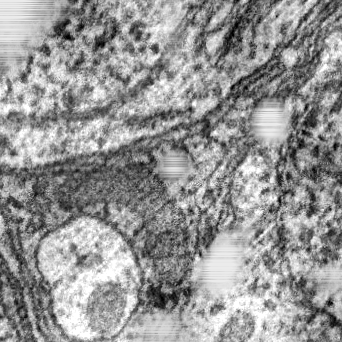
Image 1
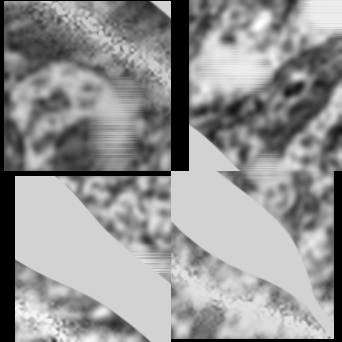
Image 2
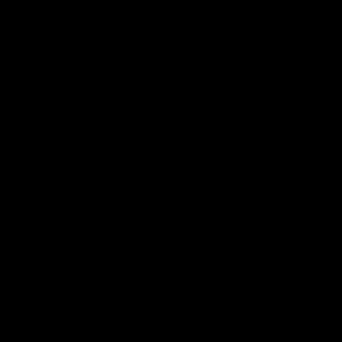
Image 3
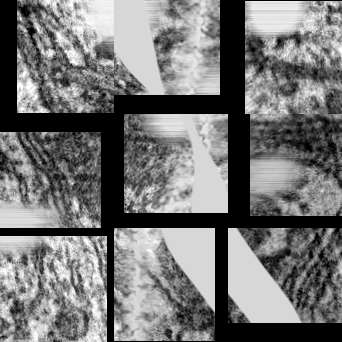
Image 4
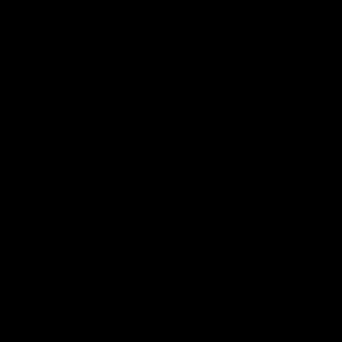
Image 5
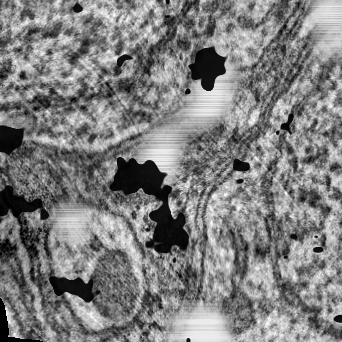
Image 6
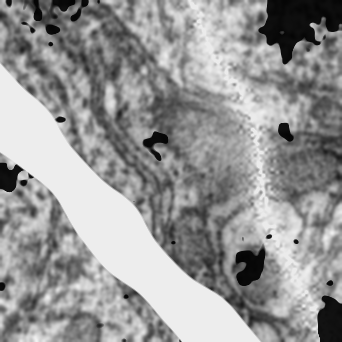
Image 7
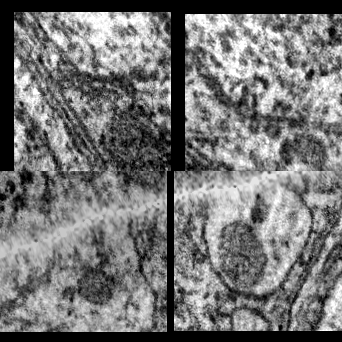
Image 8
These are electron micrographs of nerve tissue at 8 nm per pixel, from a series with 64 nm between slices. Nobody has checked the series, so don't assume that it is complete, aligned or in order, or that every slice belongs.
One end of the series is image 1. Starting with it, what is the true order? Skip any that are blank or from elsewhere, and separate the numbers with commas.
1, 2, 7, 6, 8, 4

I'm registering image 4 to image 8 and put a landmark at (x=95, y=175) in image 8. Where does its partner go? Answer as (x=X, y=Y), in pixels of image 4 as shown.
(x=75, y=215)

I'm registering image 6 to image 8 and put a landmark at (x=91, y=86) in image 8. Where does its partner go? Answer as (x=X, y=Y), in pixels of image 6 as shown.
(x=247, y=75)

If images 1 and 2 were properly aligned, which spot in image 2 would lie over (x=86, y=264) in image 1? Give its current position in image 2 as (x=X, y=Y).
(x=61, y=109)

